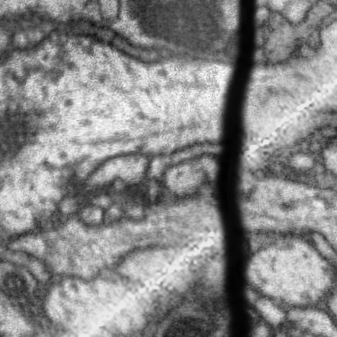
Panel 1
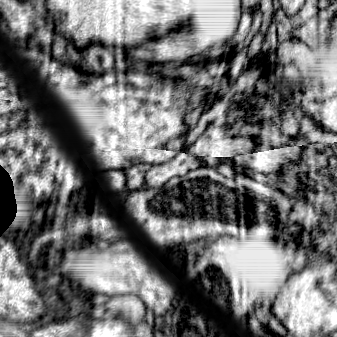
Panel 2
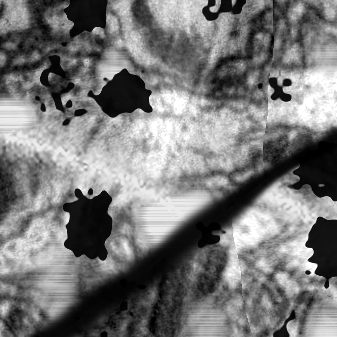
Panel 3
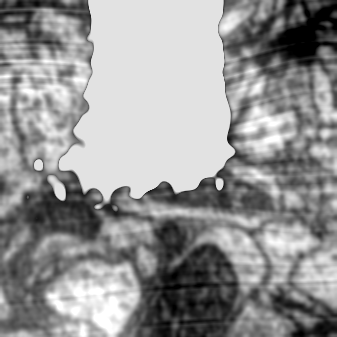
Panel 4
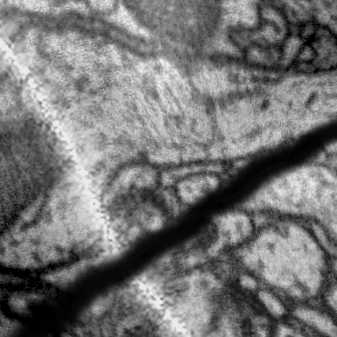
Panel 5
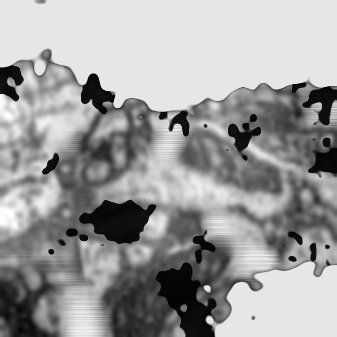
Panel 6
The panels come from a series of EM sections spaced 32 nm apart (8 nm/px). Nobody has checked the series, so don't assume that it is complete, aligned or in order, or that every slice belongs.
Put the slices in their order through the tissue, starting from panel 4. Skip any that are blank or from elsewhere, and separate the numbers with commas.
4, 2, 6, 3, 1, 5

